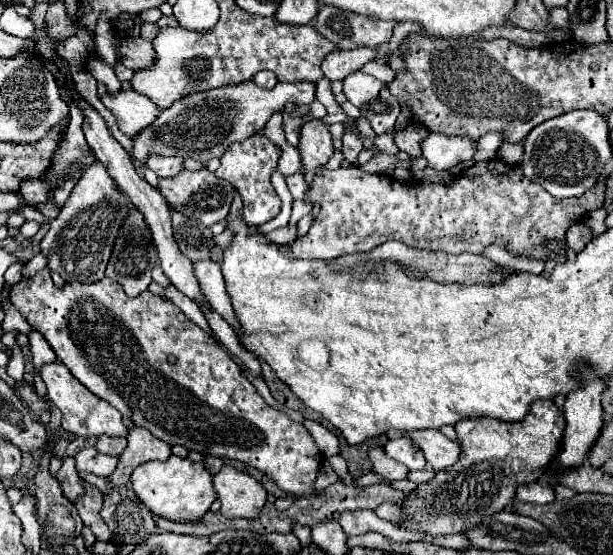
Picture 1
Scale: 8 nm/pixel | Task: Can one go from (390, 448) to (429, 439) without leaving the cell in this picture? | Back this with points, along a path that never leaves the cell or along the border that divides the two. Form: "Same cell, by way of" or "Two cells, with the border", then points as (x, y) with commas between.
Two cells, with the border (401, 434), (403, 437), (409, 439), (410, 442), (413, 442), (415, 445), (417, 445), (417, 447), (423, 452), (423, 455), (427, 460), (428, 466)

